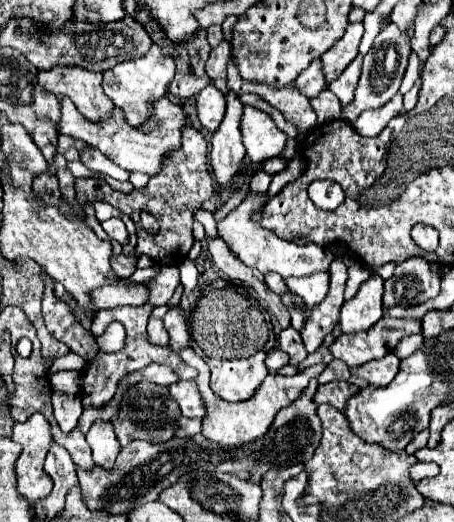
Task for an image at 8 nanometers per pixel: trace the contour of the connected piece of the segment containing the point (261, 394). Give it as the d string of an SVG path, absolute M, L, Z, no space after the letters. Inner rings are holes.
M189 346L181 348L179 354L181 354L181 358L183 358L189 366L193 366L193 368L199 370L199 376L195 378L195 384L199 386L199 392L201 392L203 402L205 402L205 408L207 408L207 418L203 420L203 432L201 432L201 434L203 434L205 438L209 438L211 442L215 442L215 444L219 444L219 446L227 446L227 448L237 448L237 446L243 446L243 444L249 444L249 442L261 438L261 436L269 430L269 426L271 426L275 414L277 414L283 406L293 404L293 402L299 398L299 394L307 388L309 380L311 380L311 378L317 378L317 376L321 374L321 370L325 368L325 364L317 364L317 366L311 366L311 368L307 368L307 370L303 370L303 372L299 372L299 374L295 374L295 376L269 374L269 376L265 378L265 382L261 384L261 388L259 388L249 400L239 402L239 404L233 404L233 402L219 400L219 398L213 394L213 390L211 390L211 386L209 386L209 368L207 368L207 364L205 364Z

